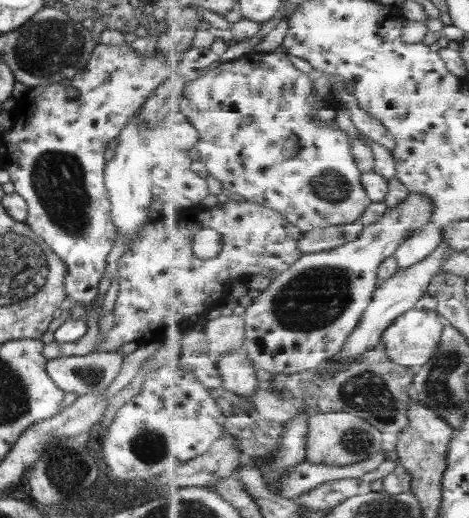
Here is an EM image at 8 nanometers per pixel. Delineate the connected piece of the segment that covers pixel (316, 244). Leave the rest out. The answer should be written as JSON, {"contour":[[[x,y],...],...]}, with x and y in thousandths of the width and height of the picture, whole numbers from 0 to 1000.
{"contour":[[[770,429],[674,440],[650,448],[635,477],[650,488],[678,488],[738,473],[768,458],[778,434]]]}

